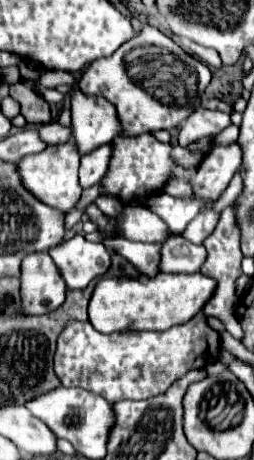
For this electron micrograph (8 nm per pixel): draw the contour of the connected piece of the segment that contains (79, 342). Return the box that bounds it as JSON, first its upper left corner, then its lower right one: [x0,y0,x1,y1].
[55,313,219,403]

